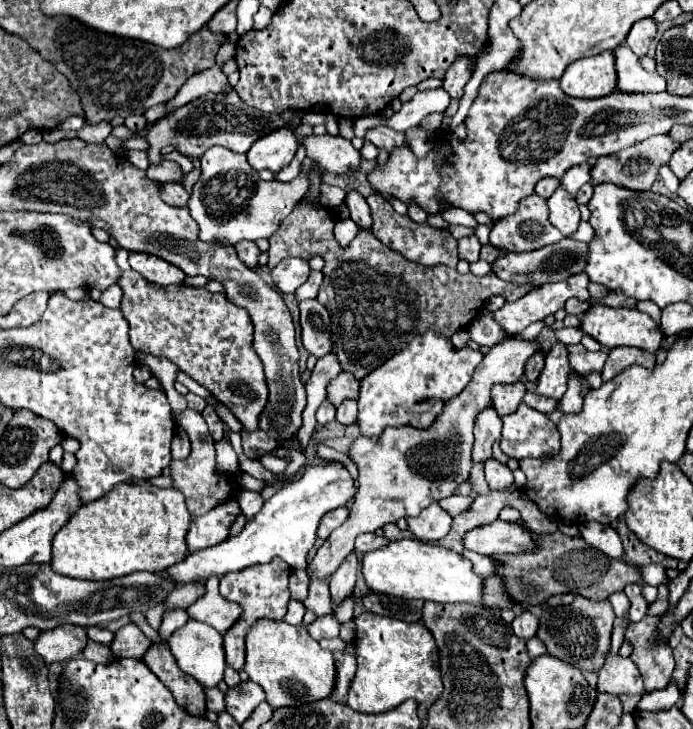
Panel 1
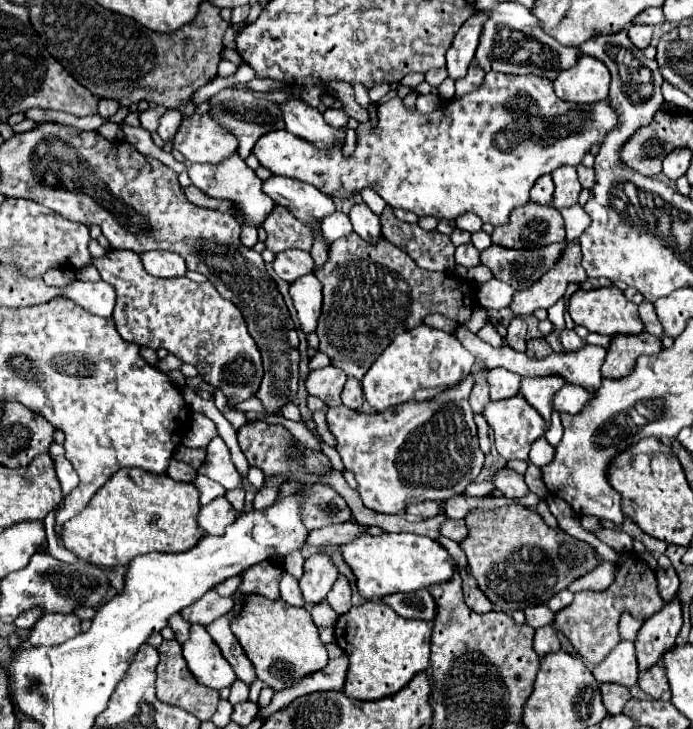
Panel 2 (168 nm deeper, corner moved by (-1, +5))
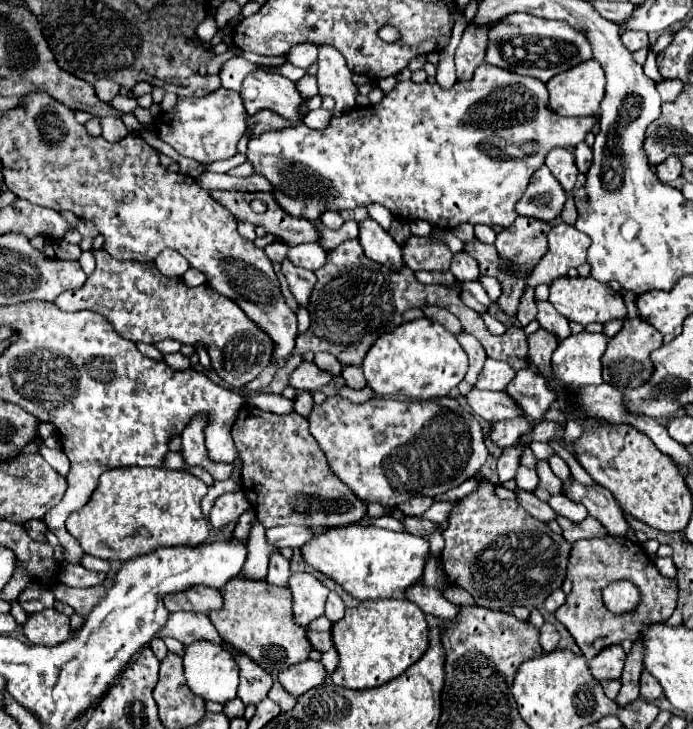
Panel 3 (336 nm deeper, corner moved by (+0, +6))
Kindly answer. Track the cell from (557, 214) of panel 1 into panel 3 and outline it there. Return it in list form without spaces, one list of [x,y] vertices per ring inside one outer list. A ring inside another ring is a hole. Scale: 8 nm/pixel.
[[[560,148],[550,150],[550,154],[546,158],[546,166],[550,168],[554,178],[560,182],[560,186],[566,192],[574,190],[578,168],[576,168],[576,162],[574,162],[574,154],[570,150],[560,150]]]

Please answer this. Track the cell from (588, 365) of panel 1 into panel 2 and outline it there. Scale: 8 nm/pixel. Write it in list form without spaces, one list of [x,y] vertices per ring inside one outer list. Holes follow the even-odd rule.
[[[563,329],[559,333],[559,341],[565,351],[577,351],[577,349],[581,349],[581,343],[585,343],[575,331],[569,331],[569,329]]]

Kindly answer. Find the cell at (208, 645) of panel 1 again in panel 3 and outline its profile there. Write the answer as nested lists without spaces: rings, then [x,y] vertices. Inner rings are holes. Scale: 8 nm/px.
[[[196,640],[184,648],[184,676],[190,690],[206,700],[214,702],[228,702],[236,698],[238,688],[238,666],[234,658],[220,646],[208,640]]]

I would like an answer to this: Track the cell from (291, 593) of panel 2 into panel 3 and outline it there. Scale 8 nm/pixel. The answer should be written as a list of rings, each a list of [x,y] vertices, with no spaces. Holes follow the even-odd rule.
[[[274,554],[270,558],[270,568],[268,568],[266,582],[268,584],[274,584],[274,586],[280,586],[280,588],[288,588],[290,576],[292,576],[290,562],[282,554]]]

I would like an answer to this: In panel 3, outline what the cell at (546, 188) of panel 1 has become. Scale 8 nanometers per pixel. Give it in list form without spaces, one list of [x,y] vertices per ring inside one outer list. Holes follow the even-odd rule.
[[[546,166],[536,170],[532,176],[524,196],[516,204],[516,212],[520,216],[532,216],[546,222],[552,222],[560,216],[560,210],[566,202],[566,194],[556,178],[550,174]]]

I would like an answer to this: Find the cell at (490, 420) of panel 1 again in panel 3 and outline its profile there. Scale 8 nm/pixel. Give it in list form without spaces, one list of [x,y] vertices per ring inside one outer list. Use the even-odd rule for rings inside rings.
[[[464,334],[464,338],[458,338],[458,340],[460,340],[462,348],[466,350],[466,354],[468,354],[468,358],[470,358],[470,368],[468,368],[468,374],[466,374],[464,380],[466,380],[470,386],[476,386],[478,376],[480,376],[480,370],[482,370],[482,366],[484,366],[484,362],[486,362],[488,356],[486,356],[482,344],[480,344],[476,338],[472,338],[470,334]]]

